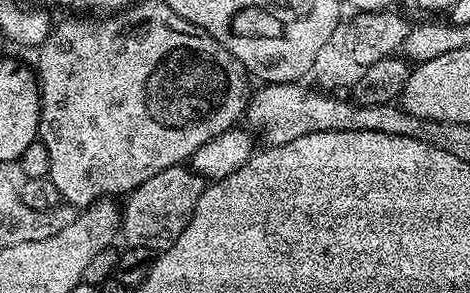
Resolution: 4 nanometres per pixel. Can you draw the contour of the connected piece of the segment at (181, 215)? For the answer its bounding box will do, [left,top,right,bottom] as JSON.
[120,166,207,254]

